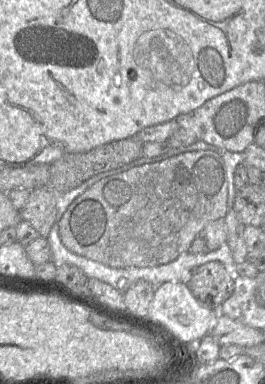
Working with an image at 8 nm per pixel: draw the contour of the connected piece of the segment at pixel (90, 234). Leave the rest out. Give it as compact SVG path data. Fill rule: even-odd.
M211 150L190 151L154 163L135 166L129 170L99 180L68 206L59 222L59 235L63 245L72 253L113 268L154 267L167 264L189 251L197 234L211 221L224 219L228 212L228 181L222 156Z

